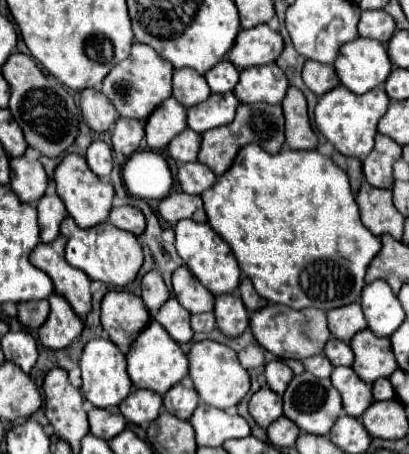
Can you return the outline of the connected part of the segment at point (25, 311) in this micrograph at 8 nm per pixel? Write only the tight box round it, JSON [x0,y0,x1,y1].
[17,301,49,331]

